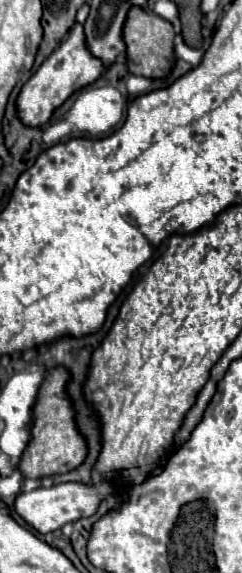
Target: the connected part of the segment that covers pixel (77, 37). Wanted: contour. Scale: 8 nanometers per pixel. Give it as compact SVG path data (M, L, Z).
M80 23L69 30L69 36L53 50L53 54L39 66L39 70L27 80L23 86L19 98L17 98L17 108L21 120L25 120L27 126L43 126L49 122L51 114L55 108L59 108L73 92L81 90L87 84L93 84L101 74L105 72L105 62L101 58L95 58L91 50L87 48L85 40L85 30Z

